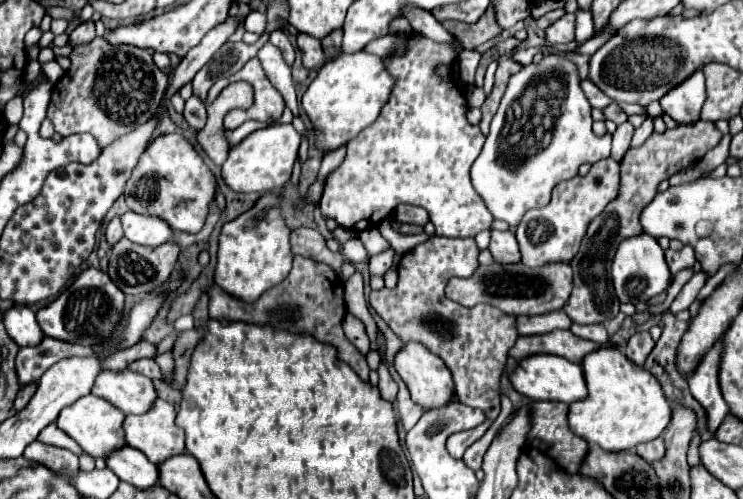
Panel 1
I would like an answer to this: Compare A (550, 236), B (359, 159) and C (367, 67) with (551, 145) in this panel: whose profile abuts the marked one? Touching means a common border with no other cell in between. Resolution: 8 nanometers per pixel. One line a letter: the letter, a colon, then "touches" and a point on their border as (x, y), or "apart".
A: touches (549, 200)
B: touches (473, 184)
C: apart

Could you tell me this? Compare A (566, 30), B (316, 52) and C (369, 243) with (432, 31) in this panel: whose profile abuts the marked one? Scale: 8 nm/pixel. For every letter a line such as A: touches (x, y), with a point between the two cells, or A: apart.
A: apart
B: apart
C: apart

